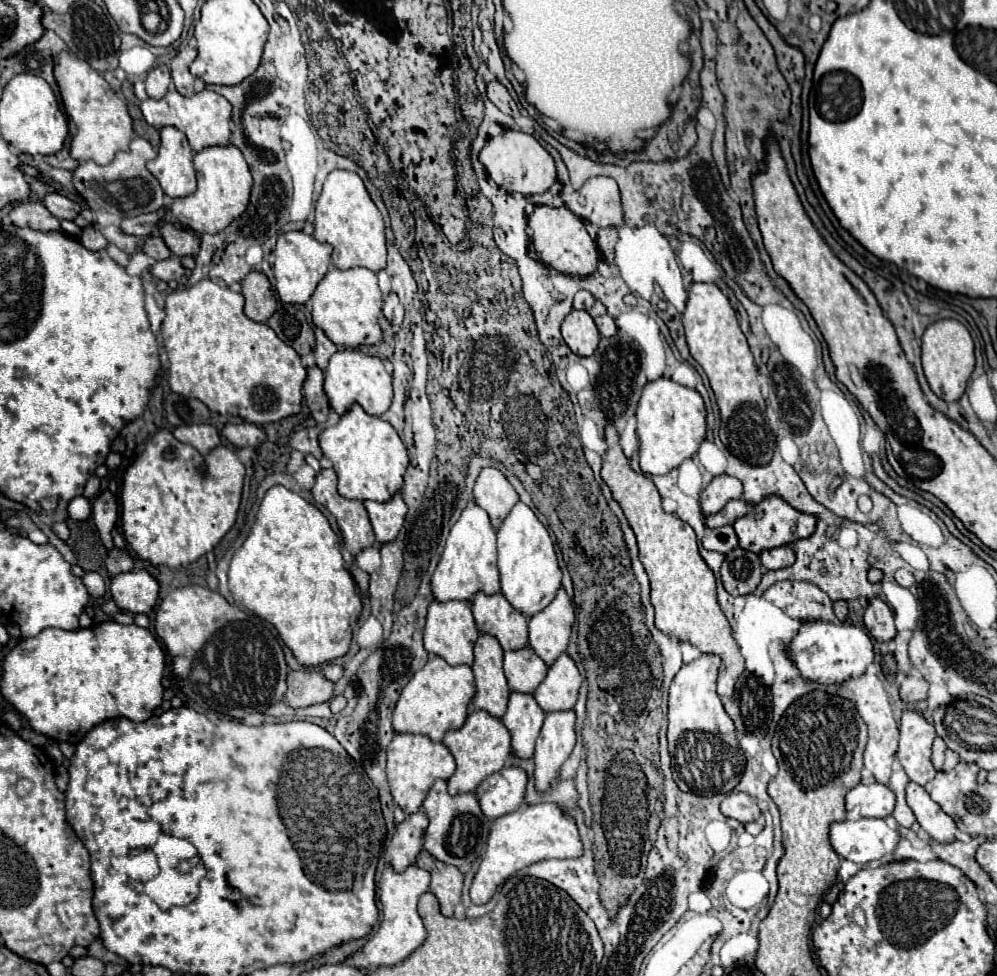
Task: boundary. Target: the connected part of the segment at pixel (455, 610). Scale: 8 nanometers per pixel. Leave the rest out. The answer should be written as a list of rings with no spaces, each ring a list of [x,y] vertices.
[[[433,600],[429,604],[427,624],[425,624],[425,632],[423,632],[427,652],[445,658],[445,662],[451,666],[459,666],[459,664],[471,666],[473,664],[473,644],[475,644],[477,636],[479,636],[479,630],[475,626],[469,600],[449,600],[449,602]]]

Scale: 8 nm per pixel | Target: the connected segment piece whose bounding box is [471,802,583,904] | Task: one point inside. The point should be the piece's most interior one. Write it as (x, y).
(540, 832)

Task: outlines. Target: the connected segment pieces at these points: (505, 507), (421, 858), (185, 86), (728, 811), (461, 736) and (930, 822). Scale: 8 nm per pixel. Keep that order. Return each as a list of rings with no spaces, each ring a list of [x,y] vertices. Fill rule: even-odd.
[[[481,468],[475,490],[473,490],[473,502],[479,504],[491,518],[491,524],[495,528],[501,526],[505,516],[509,514],[509,508],[517,504],[519,496],[515,488],[509,484],[507,476],[499,468]]]
[[[427,850],[419,852],[417,866],[431,872],[431,892],[439,898],[441,914],[453,916],[455,906],[461,902],[461,888],[465,876],[459,872],[459,868],[437,860]]]
[[[181,48],[179,54],[171,60],[171,78],[173,78],[173,84],[177,88],[177,92],[181,92],[183,96],[191,96],[195,90],[193,90],[193,82],[195,82],[195,76],[189,72],[189,64],[195,60],[197,56],[197,50],[195,48]]]
[[[731,792],[725,796],[725,800],[721,802],[721,812],[729,818],[735,818],[743,824],[747,822],[755,822],[761,816],[761,810],[757,806],[757,802],[753,802],[753,798],[745,792]]]
[[[475,710],[469,714],[467,722],[459,730],[451,730],[445,734],[443,744],[453,752],[457,760],[455,774],[447,780],[449,782],[449,794],[463,794],[473,792],[487,776],[499,772],[505,766],[507,756],[511,754],[511,734],[503,726],[503,722],[495,716],[491,716],[485,710]]]
[[[909,782],[907,786],[907,804],[915,812],[917,822],[921,828],[935,840],[935,842],[953,842],[957,840],[957,824],[951,816],[947,816],[939,804],[935,804],[923,786]]]

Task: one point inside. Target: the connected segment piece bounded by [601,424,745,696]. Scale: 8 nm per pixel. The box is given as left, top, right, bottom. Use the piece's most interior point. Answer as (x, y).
(683, 590)

